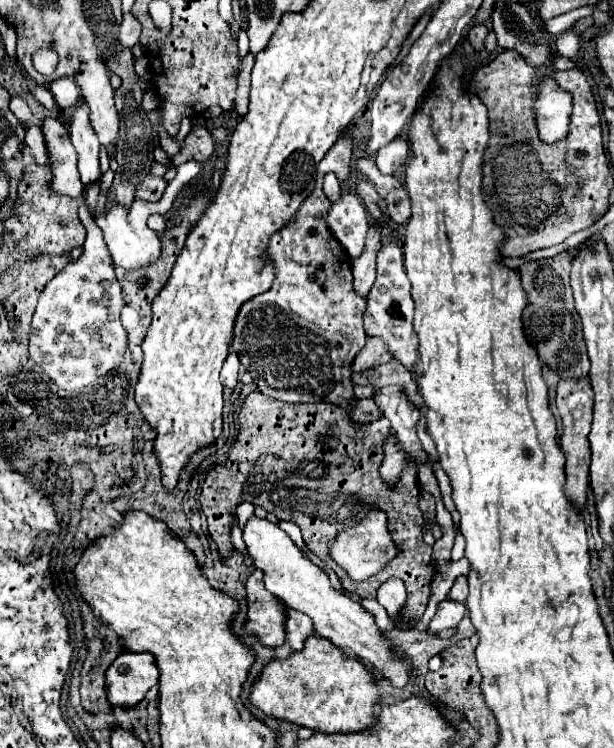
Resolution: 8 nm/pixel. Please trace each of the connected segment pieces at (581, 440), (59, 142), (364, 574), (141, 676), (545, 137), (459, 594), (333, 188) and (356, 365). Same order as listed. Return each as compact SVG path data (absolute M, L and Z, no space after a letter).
M589 376L581 380L569 380L569 382L559 382L557 386L557 408L559 416L563 420L563 436L561 436L561 450L567 458L565 472L567 472L567 484L565 484L565 494L569 500L575 504L579 512L587 508L587 482L589 482L589 460L591 460L591 450L589 450L589 432L591 432L591 412L593 412L593 390L589 384Z
M45 118L43 132L51 158L53 182L51 190L65 196L83 198L83 184L77 172L77 152L69 140L69 130L55 118Z
M371 510L359 526L339 532L337 540L331 546L331 558L349 574L353 580L367 580L379 570L383 570L397 554L397 546L391 540L391 534L387 530L387 516L381 510Z
M123 652L105 672L105 692L113 706L131 708L139 704L149 688L159 682L153 654Z
M551 76L541 78L533 108L541 142L553 144L567 136L573 96L569 96L563 88L557 88L557 82Z
M464 575L459 576L457 580L455 580L455 584L453 584L453 588L451 588L451 592L449 592L449 596L447 598L455 598L457 602L461 602L461 604L465 604L465 598L467 598L467 577Z
M328 173L323 179L323 190L329 200L337 200L340 196L341 186L334 173Z
M367 338L367 344L363 346L363 350L357 354L353 362L353 372L361 372L371 366L385 364L391 358L393 356L389 356L389 348L385 348L385 342L381 338Z

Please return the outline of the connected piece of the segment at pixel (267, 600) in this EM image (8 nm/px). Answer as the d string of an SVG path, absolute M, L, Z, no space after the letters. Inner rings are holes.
M255 570L247 582L247 598L249 598L249 620L245 628L253 632L265 646L277 648L285 642L285 612L287 606L281 604L267 588L263 586L263 572Z

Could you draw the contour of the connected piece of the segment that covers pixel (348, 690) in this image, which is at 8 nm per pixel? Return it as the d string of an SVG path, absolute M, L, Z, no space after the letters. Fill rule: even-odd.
M311 636L301 652L265 666L253 686L251 702L267 716L317 732L357 732L377 722L379 690L375 682L375 676L355 656L349 656L331 640Z

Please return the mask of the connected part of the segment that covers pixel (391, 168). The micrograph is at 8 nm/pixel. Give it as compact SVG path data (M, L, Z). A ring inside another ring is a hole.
M397 136L397 140L391 140L385 148L381 148L381 152L377 152L375 162L381 174L395 174L401 170L401 166L405 166L407 156L409 156L409 144L405 138Z

